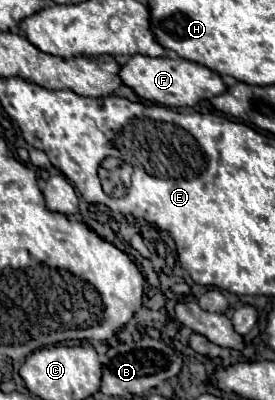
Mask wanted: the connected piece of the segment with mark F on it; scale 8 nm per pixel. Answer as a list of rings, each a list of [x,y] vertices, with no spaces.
[[[132,56],[130,62],[126,62],[120,70],[120,78],[126,86],[130,86],[140,98],[146,98],[156,104],[164,104],[170,108],[182,108],[182,106],[194,106],[200,100],[212,100],[220,96],[220,92],[226,92],[226,84],[222,76],[202,64],[184,60],[184,58],[150,58],[150,56]]]

